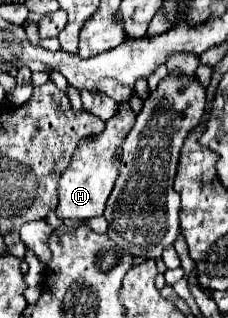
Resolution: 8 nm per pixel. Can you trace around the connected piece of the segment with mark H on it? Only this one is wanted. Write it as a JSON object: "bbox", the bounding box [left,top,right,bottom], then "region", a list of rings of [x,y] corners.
{"bbox":[55,106,135,220],"region":[[[119,106],[119,114],[111,118],[111,122],[105,122],[107,128],[99,138],[91,138],[87,142],[79,144],[79,150],[75,150],[75,158],[71,160],[69,170],[61,176],[59,182],[59,206],[55,210],[57,218],[69,220],[69,218],[95,218],[101,216],[107,204],[107,198],[113,190],[113,184],[119,176],[119,158],[121,158],[121,144],[135,124],[135,114],[127,106]]]}

